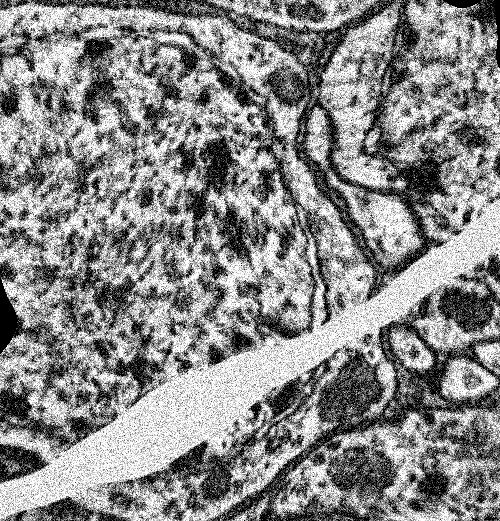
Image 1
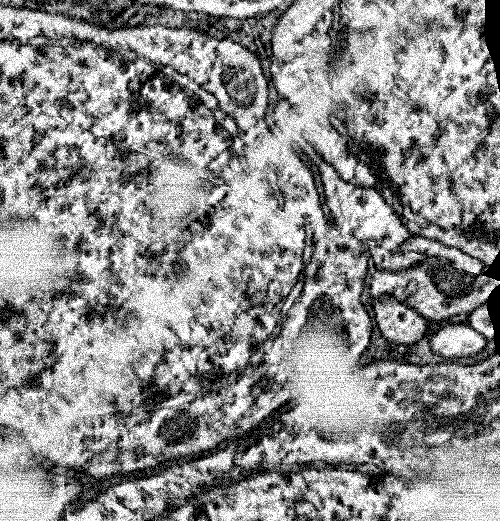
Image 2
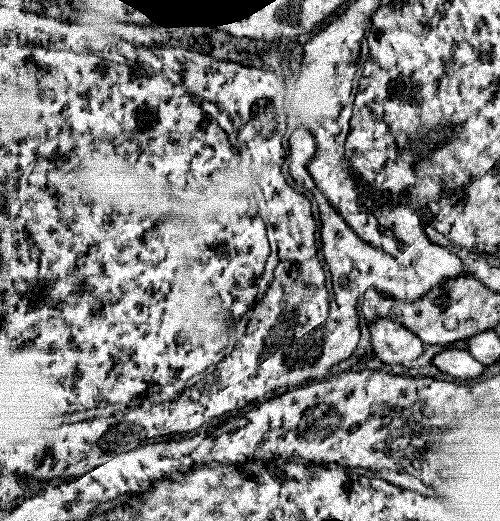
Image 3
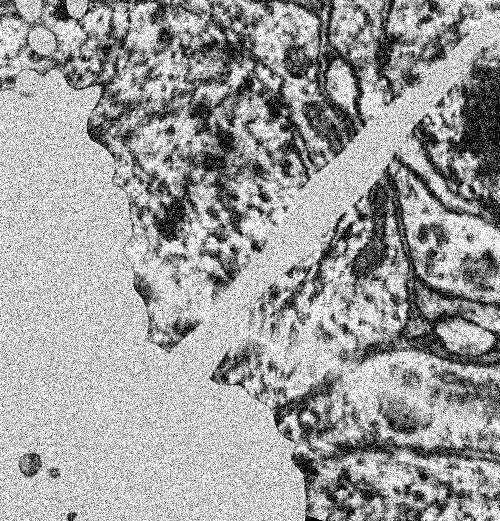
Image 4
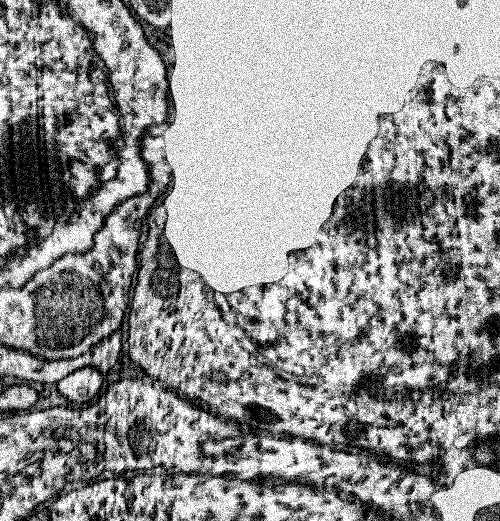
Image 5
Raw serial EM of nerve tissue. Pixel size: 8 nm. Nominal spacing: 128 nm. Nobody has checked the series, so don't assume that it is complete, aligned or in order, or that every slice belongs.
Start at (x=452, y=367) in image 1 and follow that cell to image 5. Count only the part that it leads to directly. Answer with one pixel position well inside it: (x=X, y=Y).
(x=14, y=399)

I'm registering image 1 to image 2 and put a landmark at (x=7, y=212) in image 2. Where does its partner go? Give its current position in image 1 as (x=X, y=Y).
(x=39, y=222)

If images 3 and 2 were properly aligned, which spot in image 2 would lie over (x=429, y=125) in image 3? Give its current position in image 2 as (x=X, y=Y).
(x=422, y=73)

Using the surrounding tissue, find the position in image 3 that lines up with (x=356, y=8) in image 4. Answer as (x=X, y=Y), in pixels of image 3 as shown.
(x=325, y=76)

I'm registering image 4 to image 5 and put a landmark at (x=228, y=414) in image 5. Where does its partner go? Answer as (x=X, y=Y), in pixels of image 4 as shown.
(x=310, y=375)

